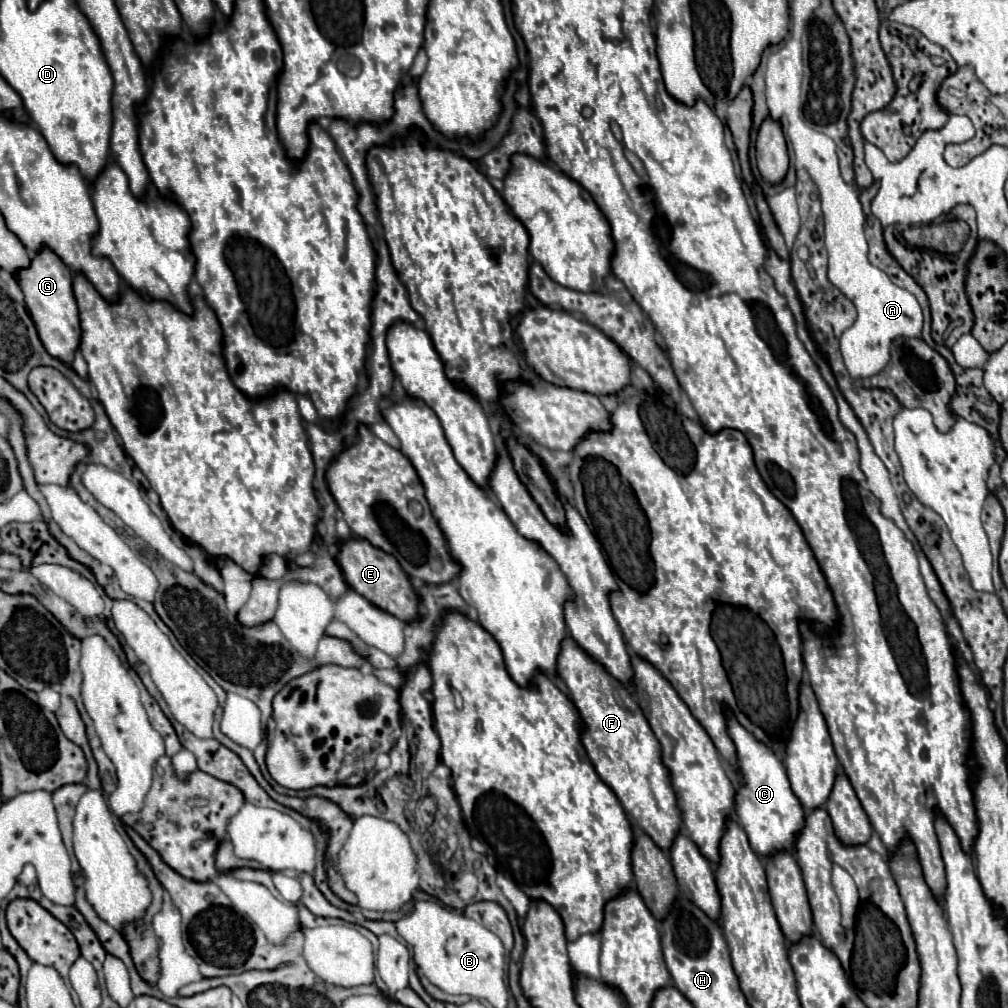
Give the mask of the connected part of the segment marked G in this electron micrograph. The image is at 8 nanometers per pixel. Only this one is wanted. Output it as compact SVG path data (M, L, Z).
M42 250L40 254L32 256L32 262L26 270L18 272L18 284L24 292L28 310L32 314L32 320L38 328L38 336L54 358L58 358L64 364L72 364L76 350L80 348L80 312L74 298L74 274L68 266L62 264L62 260L52 254L50 250Z

